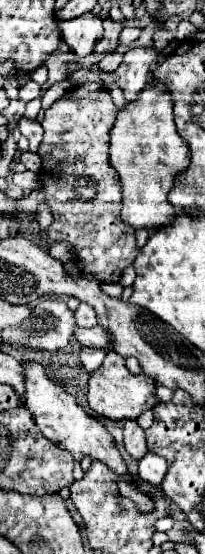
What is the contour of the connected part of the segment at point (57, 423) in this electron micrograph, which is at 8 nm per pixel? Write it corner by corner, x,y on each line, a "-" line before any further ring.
22,361
20,365
22,365
22,373
24,373
24,407
34,415
36,425
44,433
44,437
52,437
54,441
60,441
60,445
64,445
76,457
76,461
82,459
84,455
88,455
92,459
104,461
112,471
116,471
122,477
122,481
120,481
120,493
124,497
132,499
142,511
150,511
152,509
150,497
146,497
144,493
140,493
128,481
126,463
120,457
120,453
118,453
118,449
114,445
114,439
106,431
106,427
96,417
90,417
60,385
56,385
46,375
46,369
38,361

